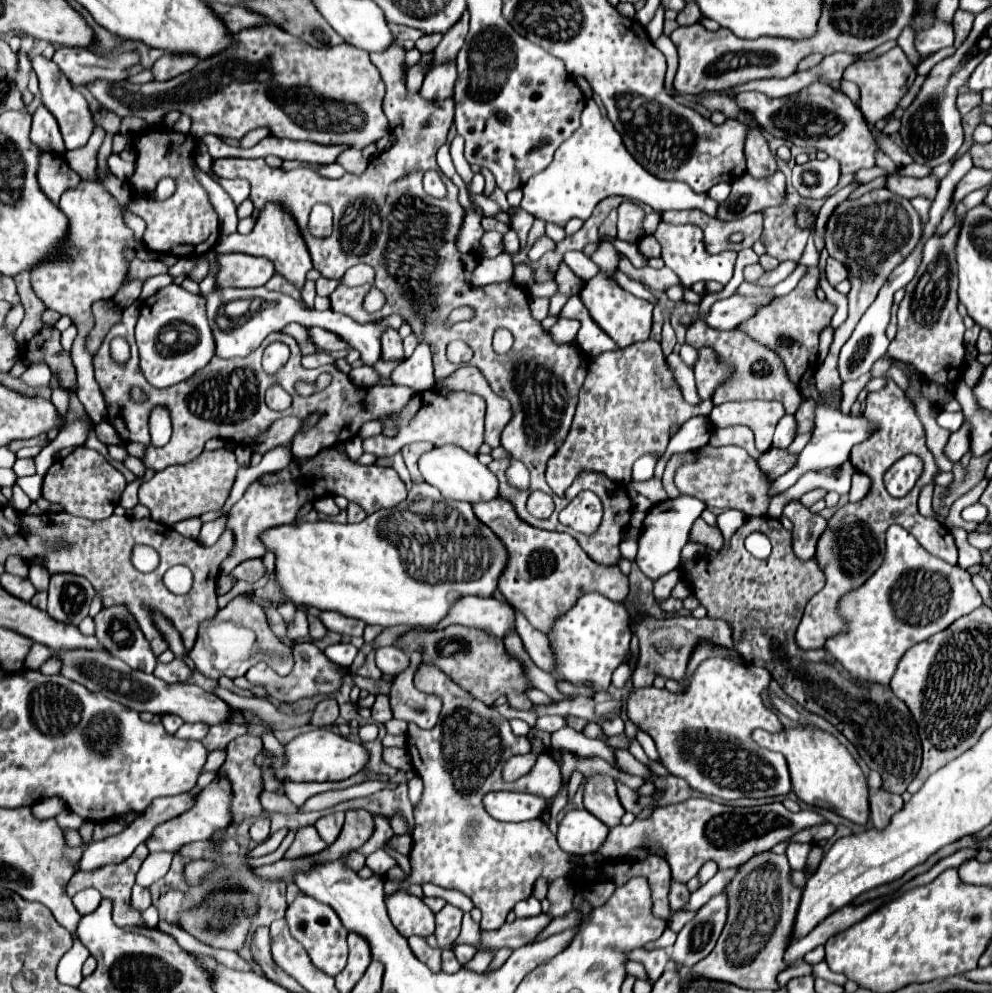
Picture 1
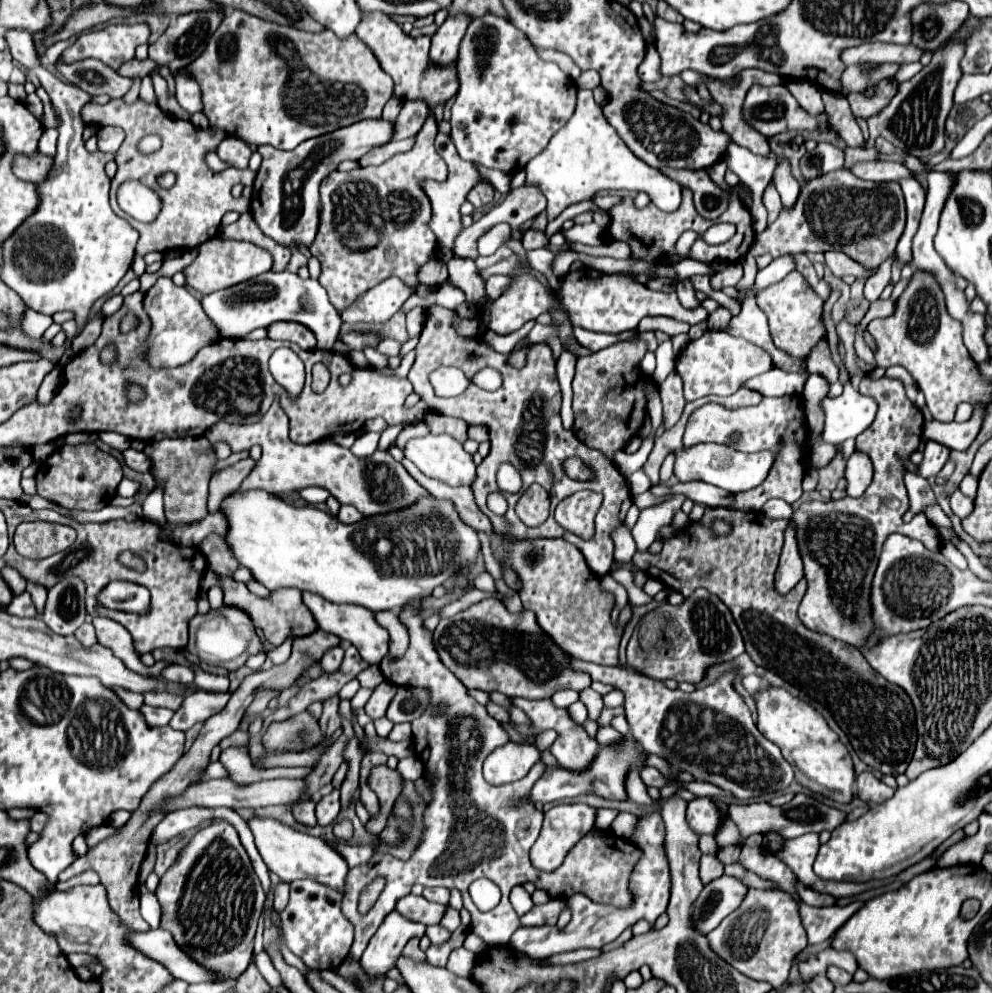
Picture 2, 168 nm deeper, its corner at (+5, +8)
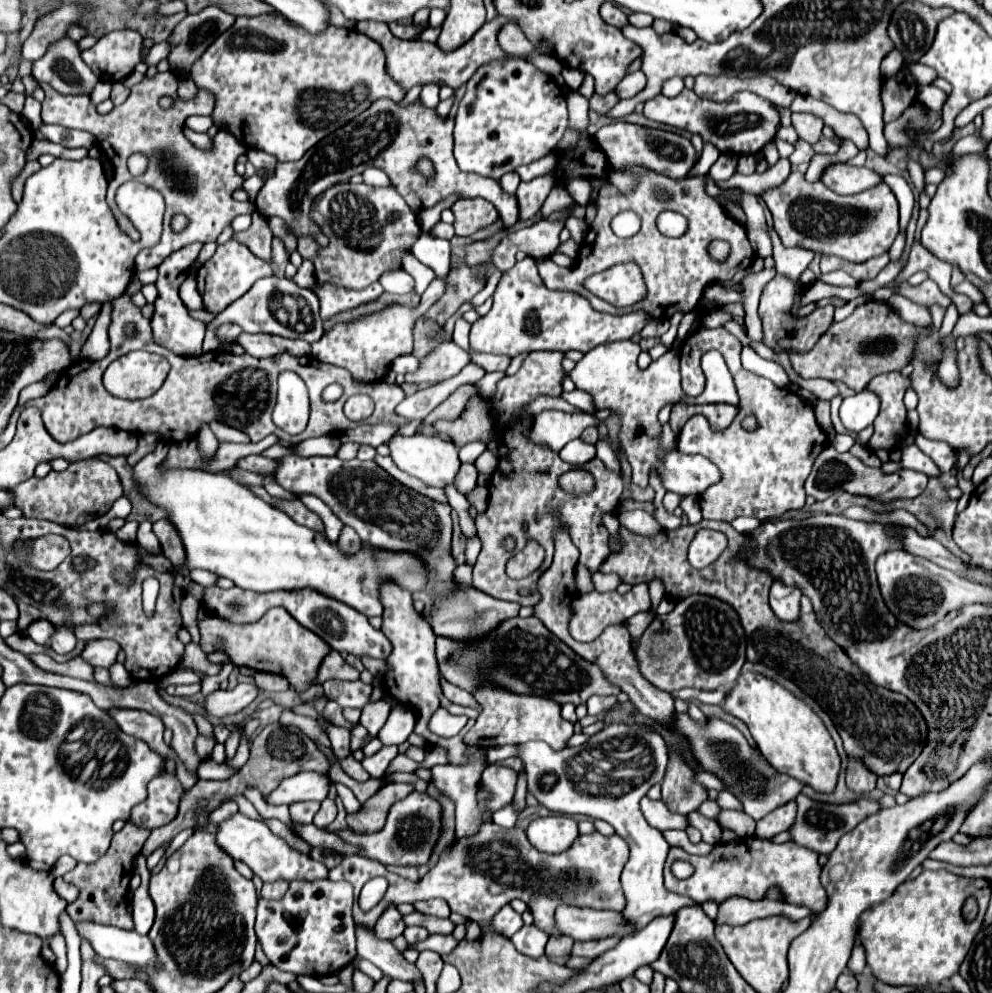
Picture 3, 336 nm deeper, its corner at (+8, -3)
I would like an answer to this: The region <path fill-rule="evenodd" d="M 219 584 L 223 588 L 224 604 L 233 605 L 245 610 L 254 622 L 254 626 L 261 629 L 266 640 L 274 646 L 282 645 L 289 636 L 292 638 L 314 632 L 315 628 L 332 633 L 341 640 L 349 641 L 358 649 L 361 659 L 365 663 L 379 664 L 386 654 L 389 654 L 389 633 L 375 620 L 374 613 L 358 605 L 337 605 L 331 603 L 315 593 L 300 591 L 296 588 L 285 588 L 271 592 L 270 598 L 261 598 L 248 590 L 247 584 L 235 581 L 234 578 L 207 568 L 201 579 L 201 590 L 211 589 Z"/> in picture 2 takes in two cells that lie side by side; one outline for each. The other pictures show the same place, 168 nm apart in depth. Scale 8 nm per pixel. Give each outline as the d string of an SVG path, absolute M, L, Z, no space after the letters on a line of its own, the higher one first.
M207 568L205 576L201 579L201 590L211 589L212 586L219 584L223 588L224 604L233 605L245 610L254 622L254 626L261 629L266 640L274 646L282 645L289 636L292 638L307 635L318 628L314 616L309 607L303 603L302 594L296 588L285 588L271 592L270 598L261 598L259 595L248 590L247 584L235 581L234 578L221 576L221 574Z
M306 591L303 592L302 598L306 607L310 608L318 628L338 636L341 640L349 641L358 649L361 659L365 663L369 665L379 664L384 659L384 656L389 654L388 630L378 624L372 611L358 605L337 605L320 595Z

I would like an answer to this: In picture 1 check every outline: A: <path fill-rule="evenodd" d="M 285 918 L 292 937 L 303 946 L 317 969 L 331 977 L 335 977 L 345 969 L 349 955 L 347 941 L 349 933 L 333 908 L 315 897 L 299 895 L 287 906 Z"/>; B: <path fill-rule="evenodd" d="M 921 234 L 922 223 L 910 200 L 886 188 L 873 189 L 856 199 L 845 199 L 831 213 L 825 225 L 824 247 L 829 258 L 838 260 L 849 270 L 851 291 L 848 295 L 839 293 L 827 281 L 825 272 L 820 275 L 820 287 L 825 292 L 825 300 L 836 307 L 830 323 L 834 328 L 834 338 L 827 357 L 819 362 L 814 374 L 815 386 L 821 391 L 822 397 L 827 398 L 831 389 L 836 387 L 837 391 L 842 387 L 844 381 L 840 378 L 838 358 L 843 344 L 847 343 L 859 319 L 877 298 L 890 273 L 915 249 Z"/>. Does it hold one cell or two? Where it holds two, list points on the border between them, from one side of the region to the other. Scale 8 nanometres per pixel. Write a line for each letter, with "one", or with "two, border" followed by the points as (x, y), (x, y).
A: one
B: two, border (846, 295), (848, 313), (835, 330)

